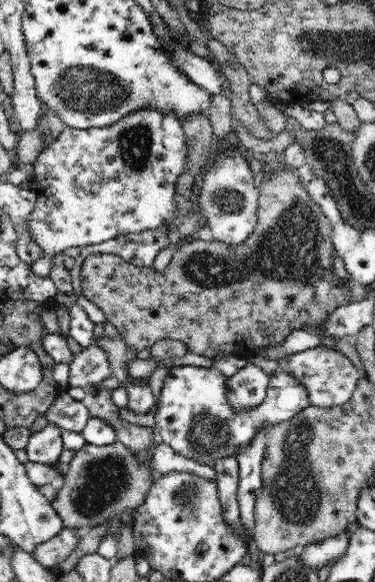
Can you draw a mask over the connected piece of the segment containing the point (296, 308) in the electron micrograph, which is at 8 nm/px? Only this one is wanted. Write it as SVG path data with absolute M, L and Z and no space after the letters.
M285 163L281 169L259 171L258 189L260 192L257 203L258 220L253 233L249 235L249 239L243 241L241 245L221 243L210 237L208 239L188 238L173 248L172 259L163 272L157 272L153 265L137 267L125 261L122 257L109 253L95 252L85 258L80 271L83 295L103 310L106 322L112 324L118 330L130 350L138 353L145 348L151 349L157 341L173 339L181 341L190 350L190 353L203 357L215 358L229 353L235 357L247 359L259 353L261 349L273 349L273 347L281 345L287 339L287 336L291 335L293 331L297 331L297 329L319 327L325 321L327 315L333 313L336 307L349 305L349 302L347 302L349 292L345 289L347 281L343 284L337 284L340 278L335 276L331 269L331 257L336 256L336 254L331 241L332 229L329 220L322 214L321 208L311 199L308 191L301 186L296 169Z

